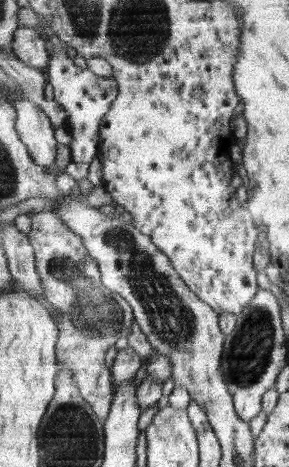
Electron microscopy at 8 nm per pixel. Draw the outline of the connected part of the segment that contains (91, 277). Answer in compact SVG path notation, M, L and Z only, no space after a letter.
M55 211L37 212L31 218L28 237L35 248L36 269L46 291L44 297L50 308L59 312L59 371L74 373L74 381L79 385L83 398L91 404L99 418L106 421L116 390L113 372L106 365L108 349L116 345L118 339L131 334L136 321L135 313L126 299L105 285L100 265L88 254L84 240L76 236Z

